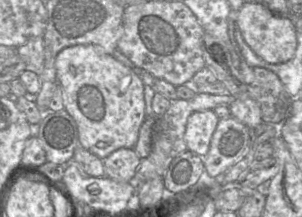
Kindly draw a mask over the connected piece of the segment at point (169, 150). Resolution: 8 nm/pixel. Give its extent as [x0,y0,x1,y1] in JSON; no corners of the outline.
[135,93,233,183]

